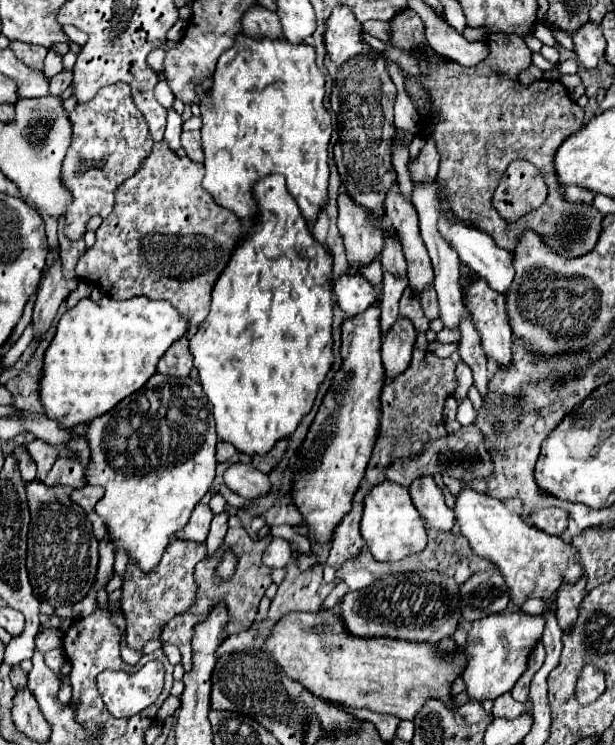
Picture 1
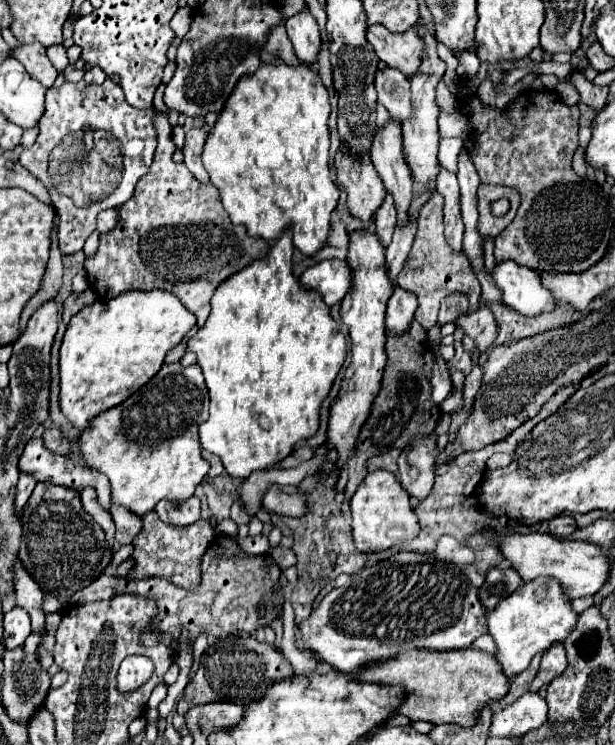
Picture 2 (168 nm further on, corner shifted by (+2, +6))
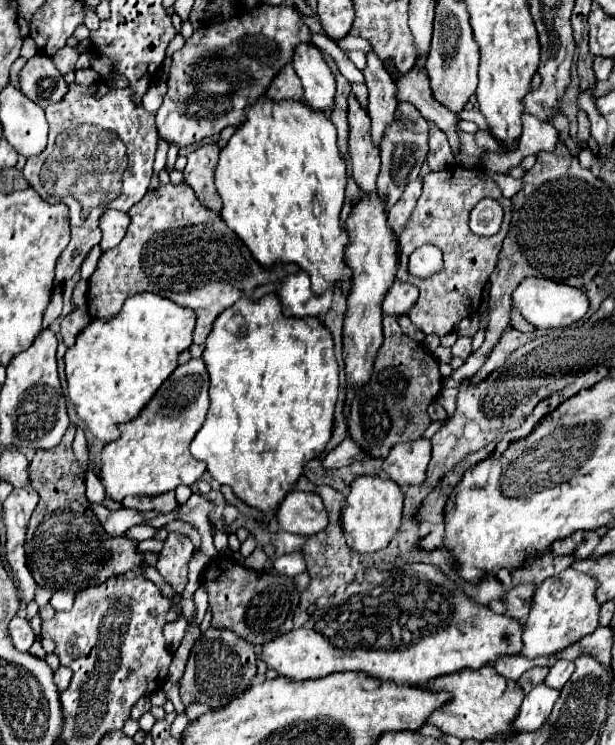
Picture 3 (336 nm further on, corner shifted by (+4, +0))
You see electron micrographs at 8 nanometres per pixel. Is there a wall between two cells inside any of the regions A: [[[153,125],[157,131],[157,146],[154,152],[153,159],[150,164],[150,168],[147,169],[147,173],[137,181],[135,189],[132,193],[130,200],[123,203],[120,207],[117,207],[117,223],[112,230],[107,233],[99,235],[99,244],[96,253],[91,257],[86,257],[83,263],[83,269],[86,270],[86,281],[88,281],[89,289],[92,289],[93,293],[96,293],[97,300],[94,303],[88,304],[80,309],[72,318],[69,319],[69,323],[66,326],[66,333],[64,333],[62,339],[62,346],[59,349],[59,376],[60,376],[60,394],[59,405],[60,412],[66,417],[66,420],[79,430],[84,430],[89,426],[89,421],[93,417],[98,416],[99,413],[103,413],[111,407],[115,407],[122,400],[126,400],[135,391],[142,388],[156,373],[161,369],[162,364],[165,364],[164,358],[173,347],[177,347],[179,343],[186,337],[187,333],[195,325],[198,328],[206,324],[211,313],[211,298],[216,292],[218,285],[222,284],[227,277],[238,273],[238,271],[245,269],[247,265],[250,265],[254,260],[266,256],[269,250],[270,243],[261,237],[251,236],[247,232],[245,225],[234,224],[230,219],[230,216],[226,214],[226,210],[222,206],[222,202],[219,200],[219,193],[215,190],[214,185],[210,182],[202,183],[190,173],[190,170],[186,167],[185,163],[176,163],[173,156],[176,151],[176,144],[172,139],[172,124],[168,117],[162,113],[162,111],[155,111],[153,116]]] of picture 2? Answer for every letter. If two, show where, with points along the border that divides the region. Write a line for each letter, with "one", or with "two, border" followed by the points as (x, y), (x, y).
A: two, border (97, 300), (105, 300), (131, 289), (160, 289), (172, 293), (193, 314), (197, 324)

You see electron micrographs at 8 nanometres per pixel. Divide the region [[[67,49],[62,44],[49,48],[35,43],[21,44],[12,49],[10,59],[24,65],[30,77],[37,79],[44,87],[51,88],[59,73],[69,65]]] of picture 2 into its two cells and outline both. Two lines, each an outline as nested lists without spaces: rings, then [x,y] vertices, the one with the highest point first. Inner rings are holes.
[[[38,42],[18,45],[12,49],[10,59],[22,63],[30,77],[44,87],[51,88],[58,77],[59,72],[47,57],[47,48]]]
[[[55,44],[47,48],[47,57],[50,58],[50,61],[55,65],[59,73],[63,73],[69,65],[69,58],[66,51],[66,47],[62,44]]]

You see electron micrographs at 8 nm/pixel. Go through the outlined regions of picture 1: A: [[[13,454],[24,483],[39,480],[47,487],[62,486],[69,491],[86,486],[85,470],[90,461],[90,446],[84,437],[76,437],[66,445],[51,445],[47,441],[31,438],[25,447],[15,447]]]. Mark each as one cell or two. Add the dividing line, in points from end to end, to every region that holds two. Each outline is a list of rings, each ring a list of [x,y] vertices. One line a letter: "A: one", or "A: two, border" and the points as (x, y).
A: two, border (25, 447), (27, 454), (35, 464), (37, 479)

